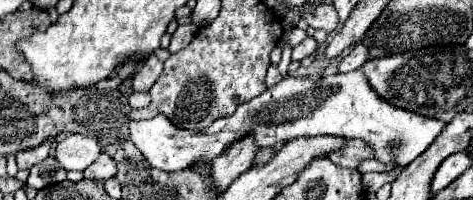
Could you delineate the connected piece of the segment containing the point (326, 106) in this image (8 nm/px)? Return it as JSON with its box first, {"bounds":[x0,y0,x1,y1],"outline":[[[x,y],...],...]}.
{"bounds":[131,47,445,171],"outline":[[[290,47],[282,49],[281,61],[278,64],[283,77],[281,83],[265,89],[265,93],[251,101],[241,103],[233,115],[213,121],[203,131],[187,131],[175,127],[165,115],[157,115],[147,121],[131,121],[131,141],[141,149],[151,167],[163,171],[183,171],[197,163],[209,163],[231,143],[247,135],[255,139],[255,145],[259,149],[275,147],[277,143],[285,143],[299,135],[343,135],[347,139],[359,137],[373,147],[377,161],[405,167],[413,159],[417,159],[445,129],[443,121],[409,113],[381,99],[369,87],[359,69],[351,73],[335,73],[317,81],[305,77],[291,77],[286,70],[292,60],[291,54]]]}

